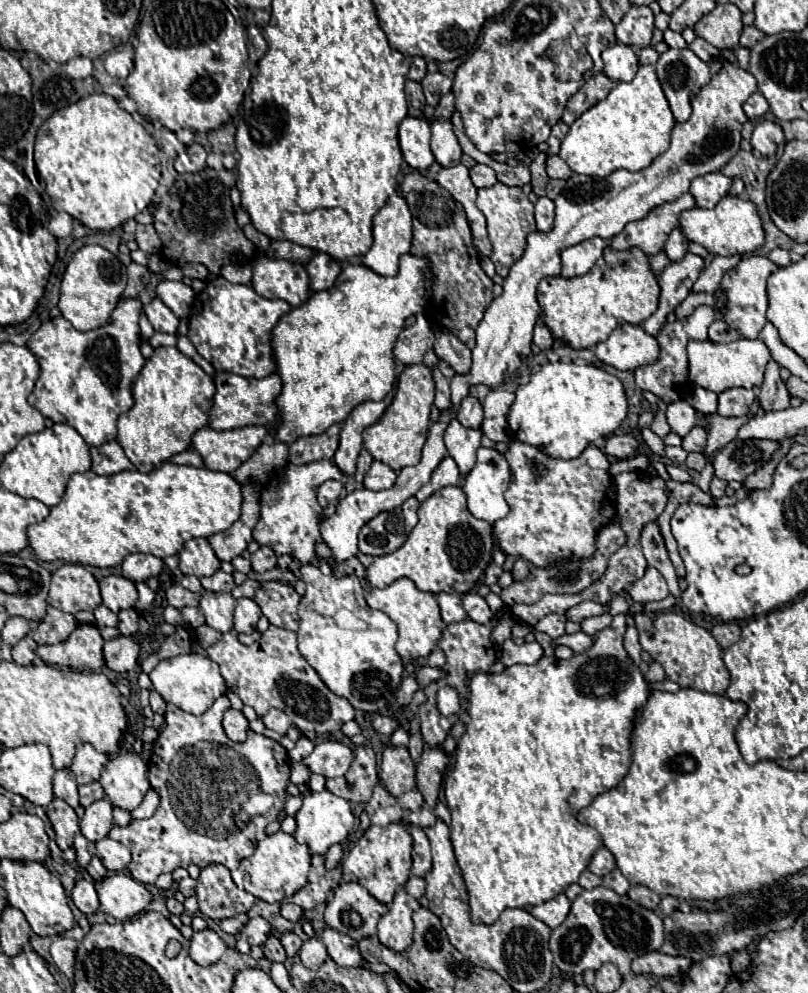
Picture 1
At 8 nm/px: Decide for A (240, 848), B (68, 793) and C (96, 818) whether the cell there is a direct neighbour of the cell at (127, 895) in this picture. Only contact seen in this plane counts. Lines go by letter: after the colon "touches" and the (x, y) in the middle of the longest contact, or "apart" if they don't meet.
A: touches (135, 878)
B: apart
C: apart

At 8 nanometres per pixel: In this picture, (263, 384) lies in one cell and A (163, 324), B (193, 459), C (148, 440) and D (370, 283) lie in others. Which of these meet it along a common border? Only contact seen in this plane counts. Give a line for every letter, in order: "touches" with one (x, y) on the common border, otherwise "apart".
A: apart
B: apart
C: touches (211, 400)
D: touches (277, 395)

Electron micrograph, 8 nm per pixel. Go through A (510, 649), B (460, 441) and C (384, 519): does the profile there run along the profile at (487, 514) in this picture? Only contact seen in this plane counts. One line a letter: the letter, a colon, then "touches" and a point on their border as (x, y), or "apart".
A: apart
B: touches (474, 463)
C: apart

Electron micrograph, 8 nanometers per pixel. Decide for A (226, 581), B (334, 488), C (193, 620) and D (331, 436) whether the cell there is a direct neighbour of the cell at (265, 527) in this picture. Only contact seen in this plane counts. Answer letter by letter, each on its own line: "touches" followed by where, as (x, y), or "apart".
A: apart
B: touches (320, 485)
C: apart
D: touches (310, 463)

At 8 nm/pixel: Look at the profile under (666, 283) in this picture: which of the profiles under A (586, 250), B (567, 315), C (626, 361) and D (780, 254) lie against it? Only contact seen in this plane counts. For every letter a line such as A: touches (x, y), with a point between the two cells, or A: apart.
A: apart
B: touches (658, 300)
C: touches (647, 332)
D: apart

